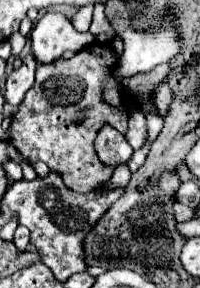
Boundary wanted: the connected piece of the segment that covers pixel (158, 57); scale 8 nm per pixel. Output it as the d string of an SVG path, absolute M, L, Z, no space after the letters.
M175 24L167 26L167 30L159 30L155 34L145 34L145 32L135 32L135 30L125 30L121 34L125 42L125 50L121 56L121 78L129 78L139 72L147 72L155 68L157 64L167 62L173 58L179 50L179 34Z

